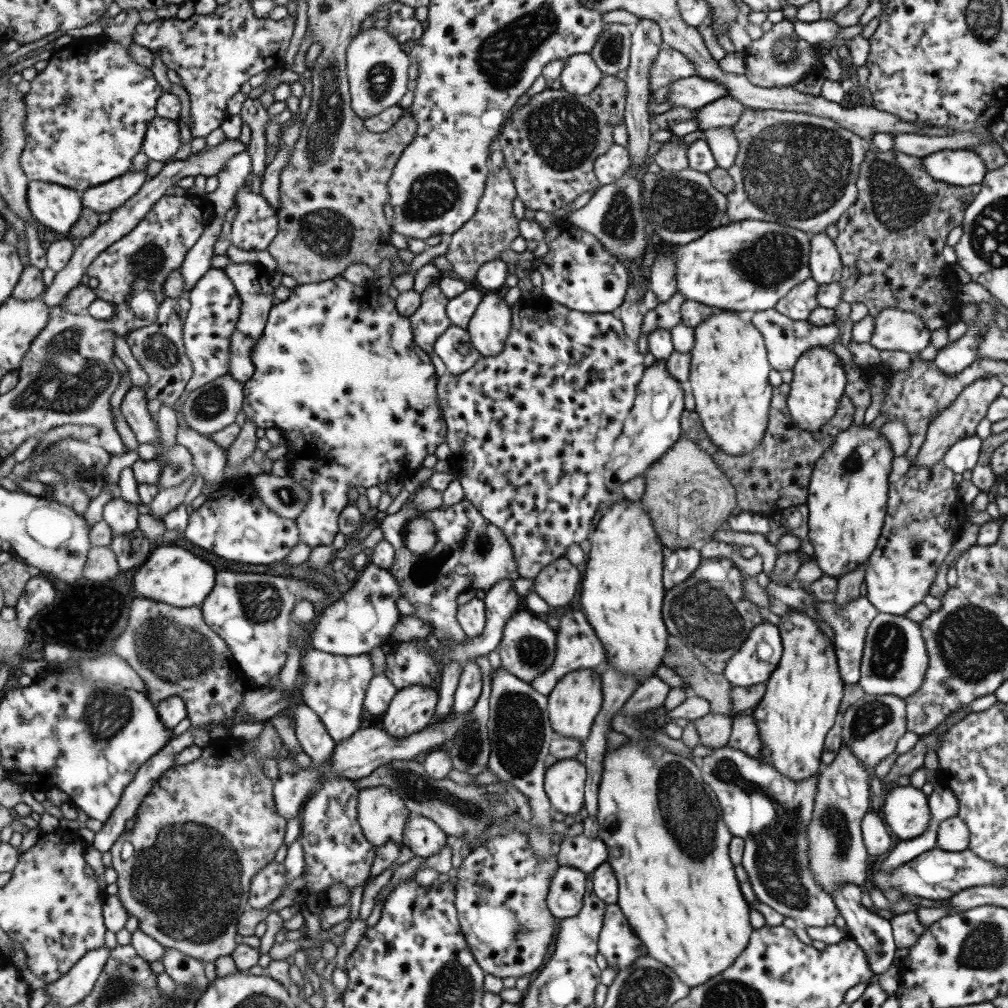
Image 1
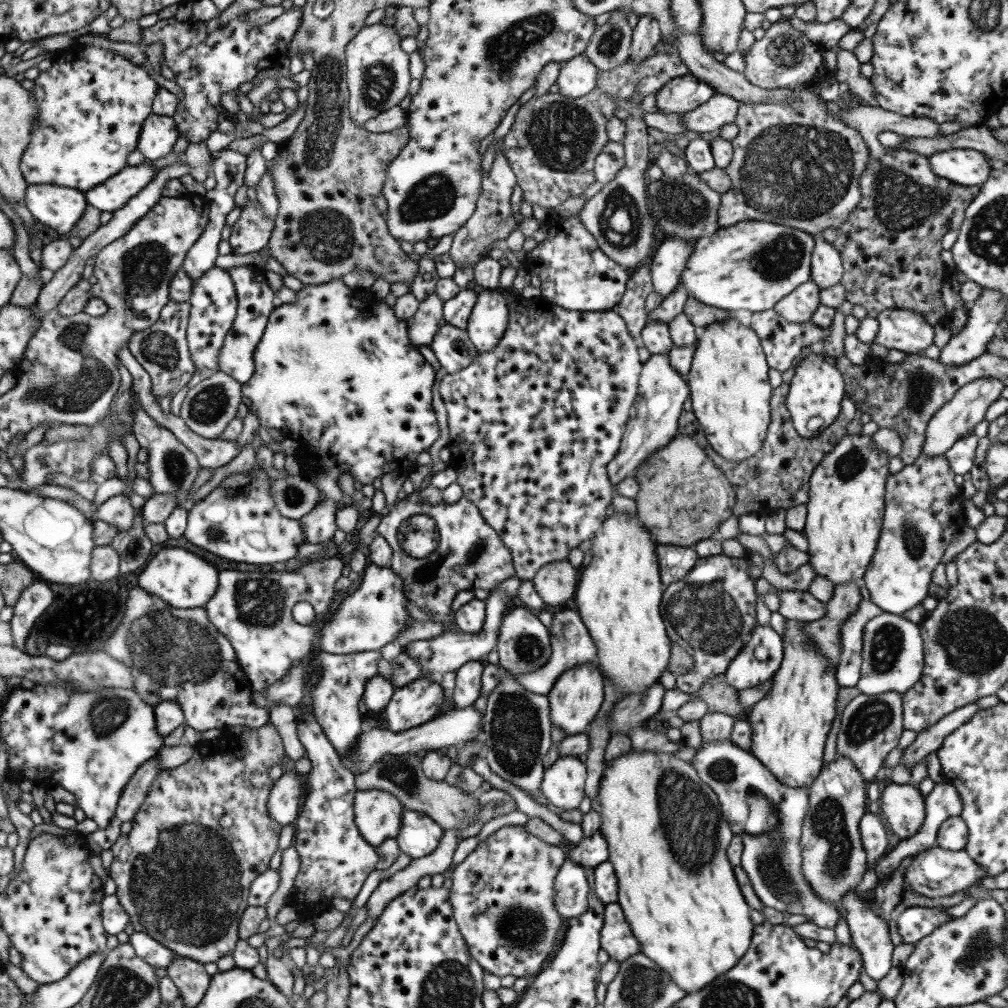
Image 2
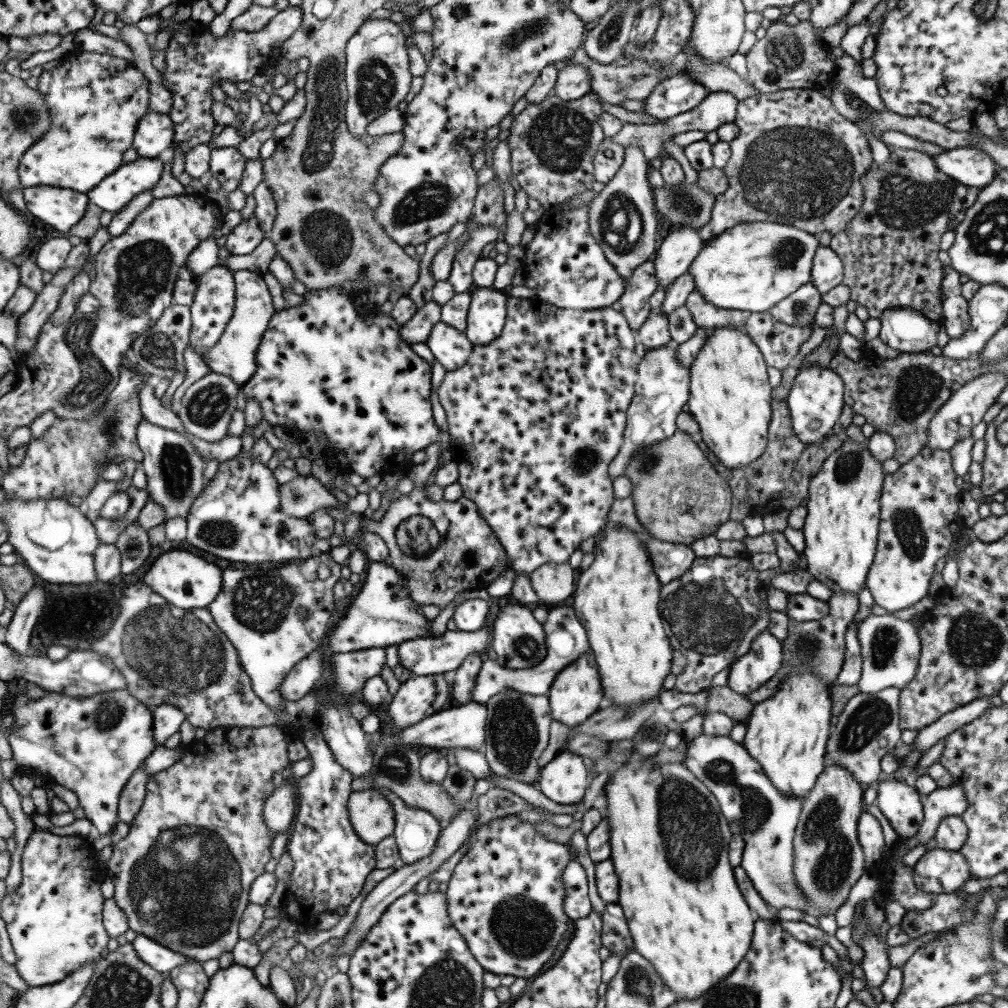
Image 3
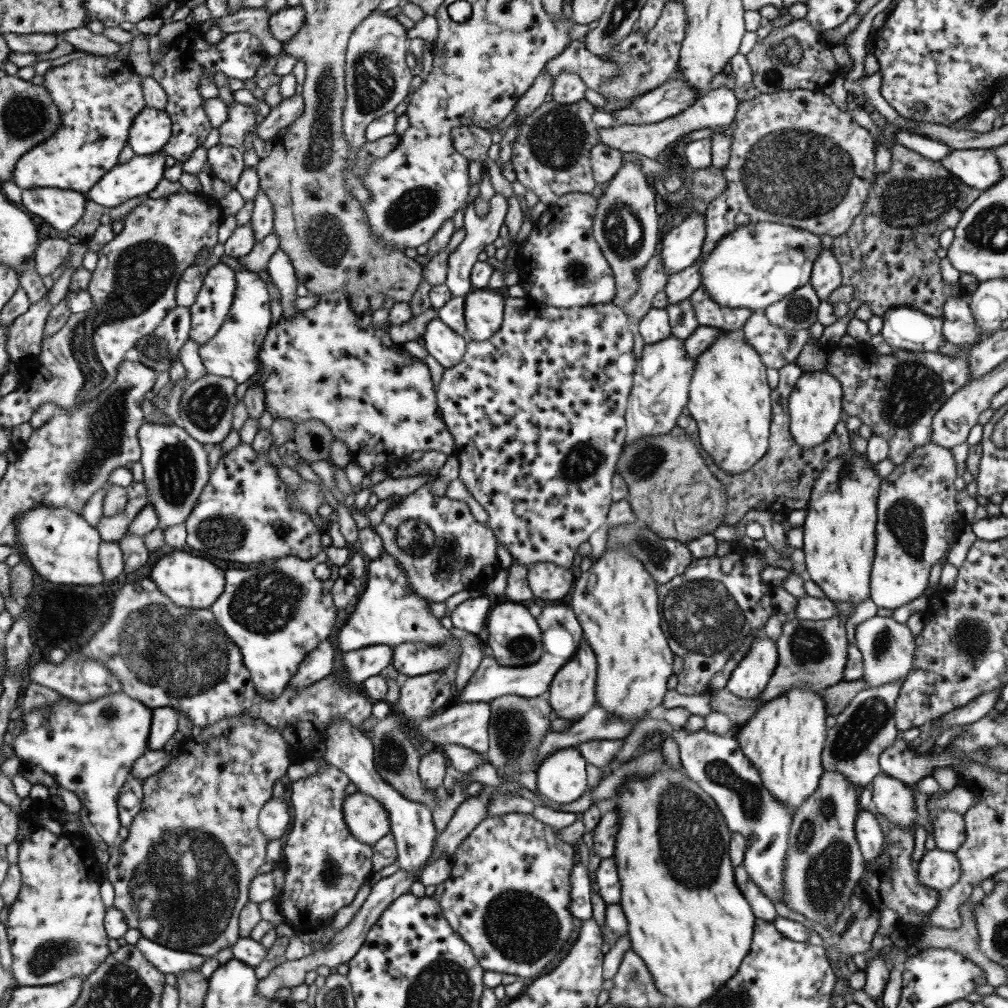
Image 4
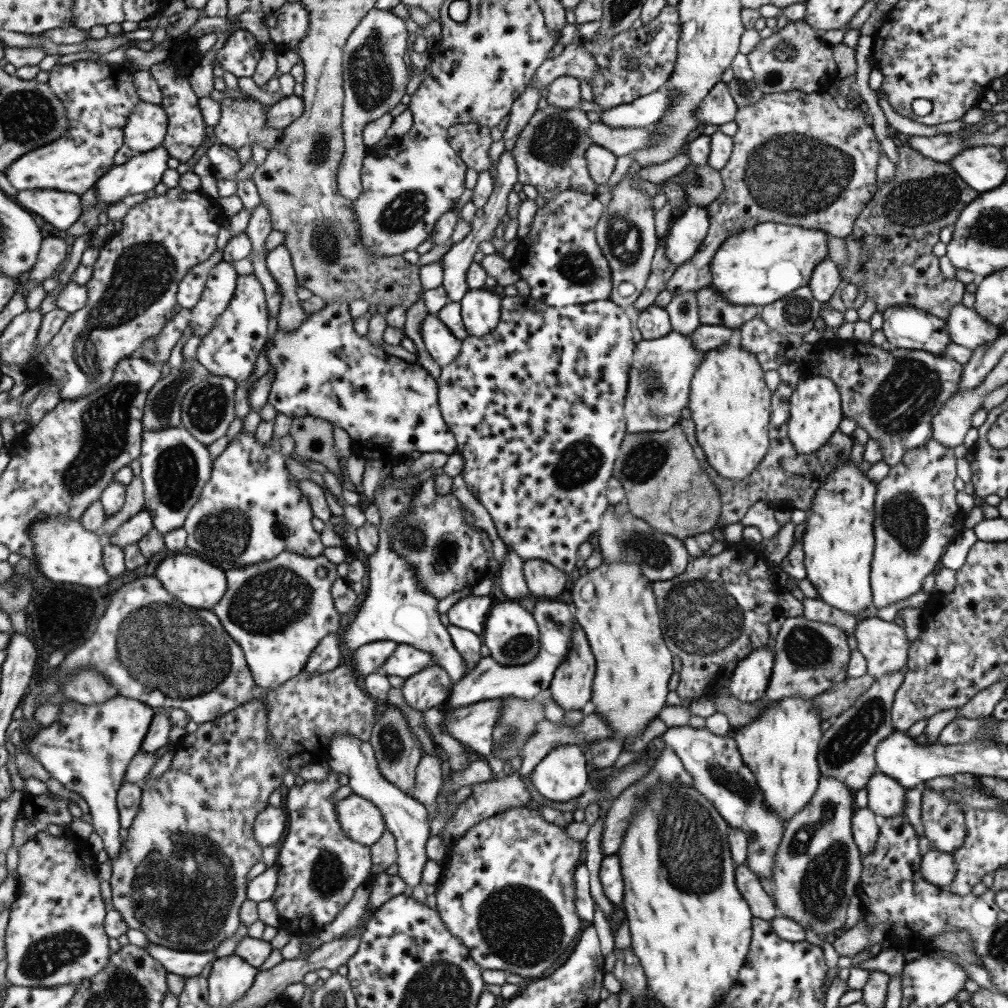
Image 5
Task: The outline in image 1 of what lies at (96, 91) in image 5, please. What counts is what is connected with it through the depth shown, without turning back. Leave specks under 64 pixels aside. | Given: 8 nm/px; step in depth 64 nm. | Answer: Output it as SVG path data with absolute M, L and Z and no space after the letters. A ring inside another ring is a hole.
M104 36L92 40L72 39L69 44L54 49L45 55L47 57L47 65L29 81L29 90L22 99L24 103L23 130L25 130L25 146L19 155L19 164L28 181L45 181L56 185L60 184L68 189L82 191L87 187L109 182L112 178L117 178L121 174L125 174L127 170L132 169L131 160L133 160L133 156L141 152L143 134L147 130L147 123L151 123L151 120L156 116L155 104L158 100L157 98L161 96L162 90L151 74L151 69L133 61L133 57L128 52L125 43L112 42Z

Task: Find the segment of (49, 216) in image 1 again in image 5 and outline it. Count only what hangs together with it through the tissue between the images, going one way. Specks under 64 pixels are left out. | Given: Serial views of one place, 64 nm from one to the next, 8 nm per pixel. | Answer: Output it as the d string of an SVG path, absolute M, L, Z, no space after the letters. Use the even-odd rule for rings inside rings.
M60 190L18 191L15 198L19 206L59 230L67 230L84 211L78 194Z

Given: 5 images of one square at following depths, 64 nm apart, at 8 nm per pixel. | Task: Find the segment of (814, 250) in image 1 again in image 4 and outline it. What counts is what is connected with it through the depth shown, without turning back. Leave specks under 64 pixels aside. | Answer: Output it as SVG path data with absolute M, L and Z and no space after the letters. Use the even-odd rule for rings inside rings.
M821 250L813 261L809 285L813 287L820 301L827 300L829 294L841 285L841 269L830 250Z

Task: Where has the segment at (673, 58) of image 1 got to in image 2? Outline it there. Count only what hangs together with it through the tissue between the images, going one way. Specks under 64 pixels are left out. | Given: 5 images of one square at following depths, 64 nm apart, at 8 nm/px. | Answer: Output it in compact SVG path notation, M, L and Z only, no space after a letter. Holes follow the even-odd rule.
M676 52L656 54L639 62L637 66L628 60L613 70L597 70L595 87L603 89L611 97L617 97L620 100L618 107L623 109L633 91L639 91L643 96L649 92L655 93L672 78L685 74L689 74L689 71Z

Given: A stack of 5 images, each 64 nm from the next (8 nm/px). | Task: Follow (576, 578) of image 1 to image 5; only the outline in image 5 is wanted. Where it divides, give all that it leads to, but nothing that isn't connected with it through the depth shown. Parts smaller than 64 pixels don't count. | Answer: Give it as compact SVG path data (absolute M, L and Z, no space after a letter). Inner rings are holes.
M525 560L522 562L528 593L535 597L555 600L566 590L567 573L555 568L543 560Z

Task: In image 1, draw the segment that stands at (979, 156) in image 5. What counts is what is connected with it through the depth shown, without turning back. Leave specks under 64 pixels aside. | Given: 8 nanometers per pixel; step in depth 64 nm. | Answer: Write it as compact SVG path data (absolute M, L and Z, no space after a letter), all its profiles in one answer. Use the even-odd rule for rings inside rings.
M969 149L938 150L920 160L933 180L953 186L979 185L987 171L983 160Z

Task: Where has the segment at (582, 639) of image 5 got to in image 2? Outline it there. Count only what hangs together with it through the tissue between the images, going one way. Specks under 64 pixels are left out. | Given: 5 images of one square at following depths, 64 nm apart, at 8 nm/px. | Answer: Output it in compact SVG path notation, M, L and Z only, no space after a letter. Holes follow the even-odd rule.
M577 664L559 674L555 684L546 694L550 724L562 730L565 736L587 733L586 727L593 720L603 702L603 680L597 664Z

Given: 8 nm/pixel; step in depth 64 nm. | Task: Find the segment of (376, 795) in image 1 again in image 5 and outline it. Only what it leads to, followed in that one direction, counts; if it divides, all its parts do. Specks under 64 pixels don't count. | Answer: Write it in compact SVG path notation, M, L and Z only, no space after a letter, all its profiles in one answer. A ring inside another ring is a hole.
M351 793L337 801L335 813L341 831L353 842L371 846L386 830L379 809L359 795Z

